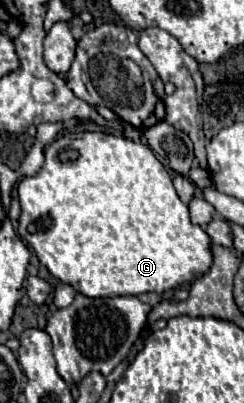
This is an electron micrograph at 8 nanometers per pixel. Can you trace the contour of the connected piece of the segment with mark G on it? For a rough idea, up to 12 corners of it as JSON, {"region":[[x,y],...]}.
{"region":[[70,132],[18,184],[18,234],[88,298],[212,266],[168,170]]}

